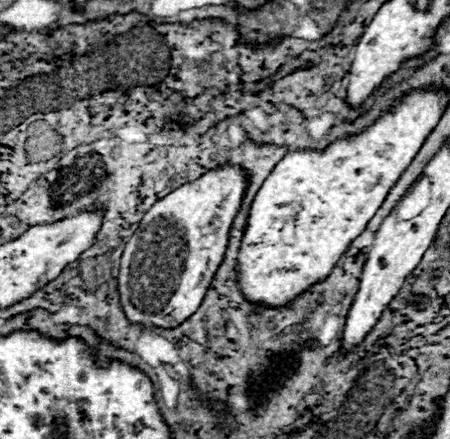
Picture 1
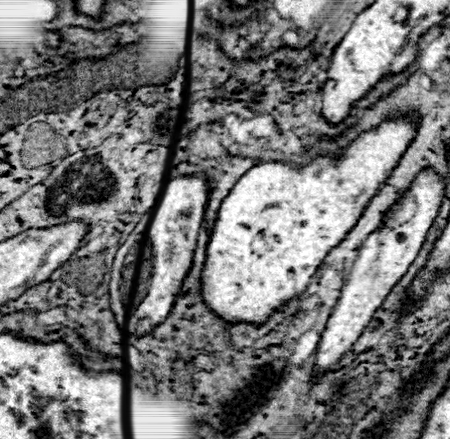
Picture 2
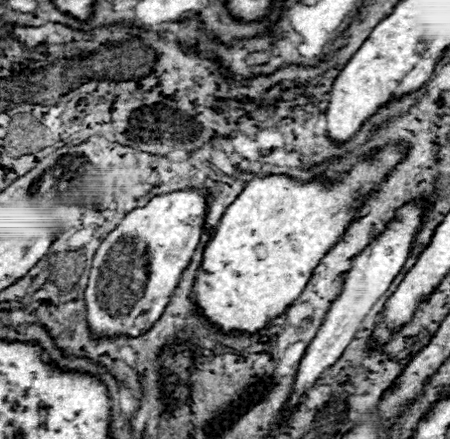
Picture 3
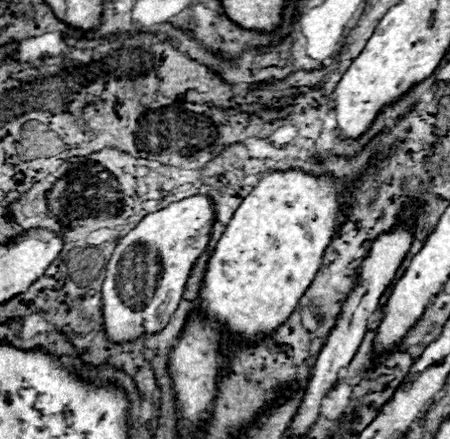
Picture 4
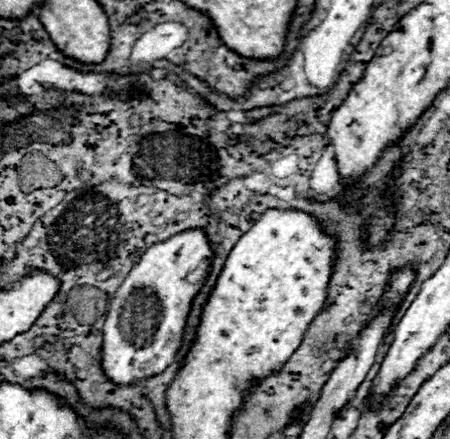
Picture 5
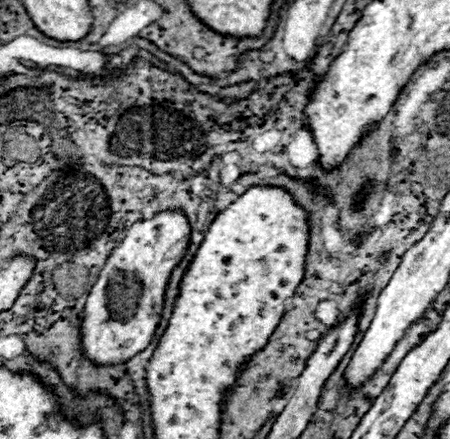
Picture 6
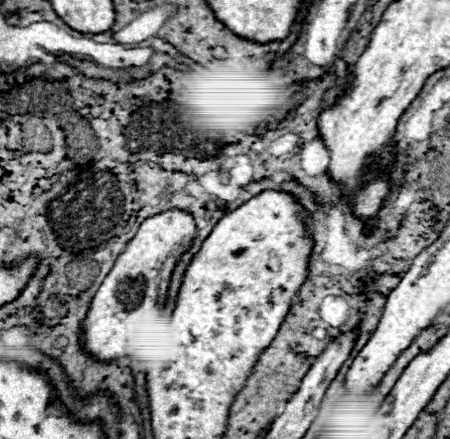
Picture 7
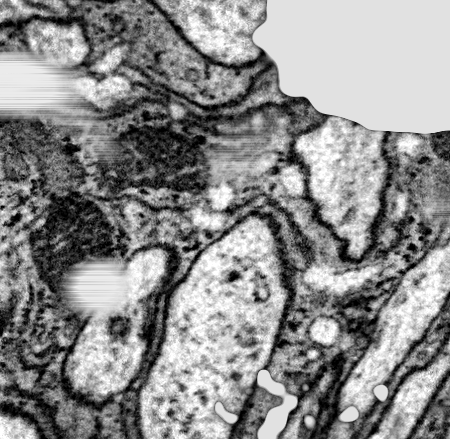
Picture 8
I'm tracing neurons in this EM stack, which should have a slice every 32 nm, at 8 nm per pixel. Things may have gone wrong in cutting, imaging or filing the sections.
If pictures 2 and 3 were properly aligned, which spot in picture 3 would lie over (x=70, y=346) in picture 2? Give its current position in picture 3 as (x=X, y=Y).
(x=46, y=341)

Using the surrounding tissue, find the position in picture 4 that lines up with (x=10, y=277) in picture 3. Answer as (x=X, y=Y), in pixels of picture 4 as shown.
(x=29, y=278)

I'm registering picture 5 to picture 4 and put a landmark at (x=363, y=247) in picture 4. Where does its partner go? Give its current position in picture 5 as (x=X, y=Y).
(x=373, y=278)

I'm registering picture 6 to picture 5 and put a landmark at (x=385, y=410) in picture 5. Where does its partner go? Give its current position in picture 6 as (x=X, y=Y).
(x=371, y=381)

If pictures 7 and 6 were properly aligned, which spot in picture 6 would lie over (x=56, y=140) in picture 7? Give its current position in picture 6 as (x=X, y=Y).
(x=39, y=147)

